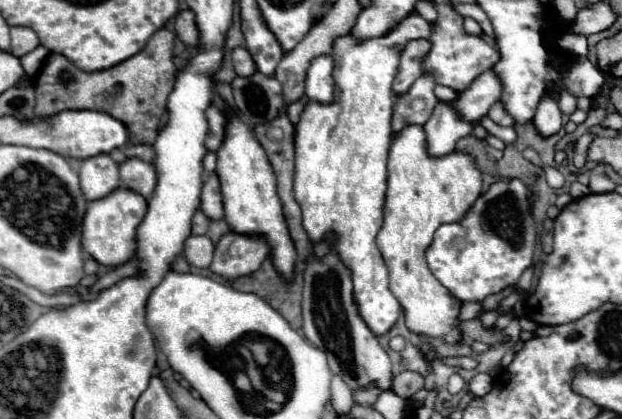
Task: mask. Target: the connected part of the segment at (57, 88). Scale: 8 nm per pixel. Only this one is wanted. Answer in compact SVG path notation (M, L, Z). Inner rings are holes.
M161 28L149 44L137 54L105 72L81 72L61 54L49 54L35 80L35 116L47 118L63 110L97 110L121 120L129 130L131 144L153 144L159 120L165 112L165 100L173 88L173 40L175 34Z

